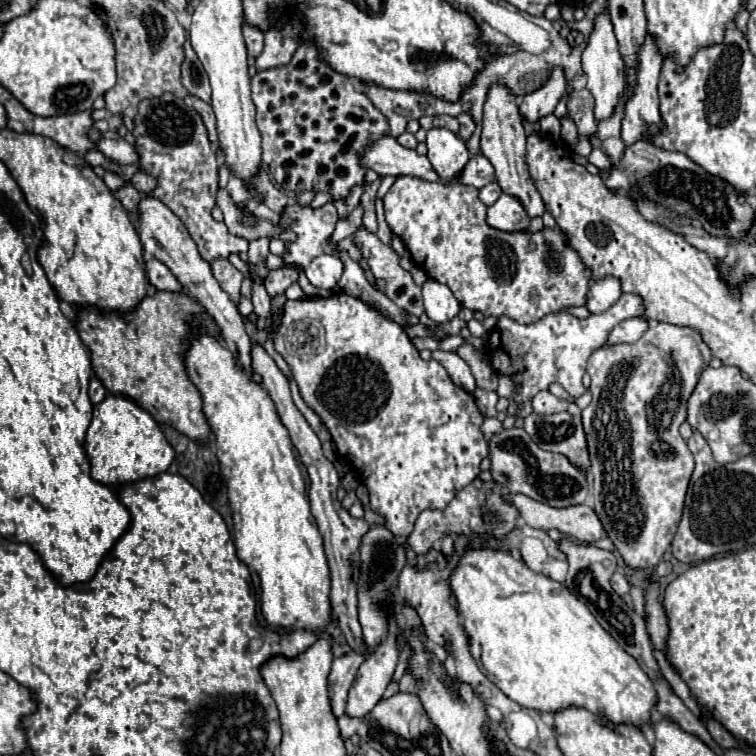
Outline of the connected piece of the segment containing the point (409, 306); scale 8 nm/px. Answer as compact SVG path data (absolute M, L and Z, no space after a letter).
M364 228L356 230L356 244L368 260L372 274L386 282L384 294L408 314L422 316L422 288L414 282L412 274L400 266L400 256L390 246L382 244L376 234L368 234Z

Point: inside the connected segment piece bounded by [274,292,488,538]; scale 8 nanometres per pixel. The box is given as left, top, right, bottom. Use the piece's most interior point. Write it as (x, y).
(416, 438)

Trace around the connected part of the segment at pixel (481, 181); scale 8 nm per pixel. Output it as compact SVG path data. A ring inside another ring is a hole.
M478 154L468 162L468 168L464 168L464 176L460 176L458 180L460 184L468 184L474 188L482 188L490 182L494 182L494 172L492 172L492 164L488 164L488 160Z

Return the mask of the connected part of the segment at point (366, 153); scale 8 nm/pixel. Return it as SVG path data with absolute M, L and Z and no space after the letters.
M382 136L366 146L360 154L360 166L372 168L380 176L418 176L436 182L436 174L426 156L418 156L416 150L404 148L392 136Z

